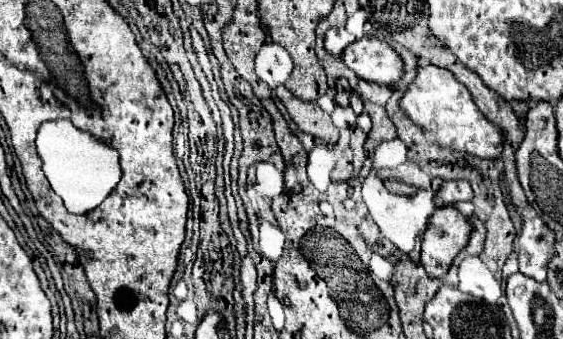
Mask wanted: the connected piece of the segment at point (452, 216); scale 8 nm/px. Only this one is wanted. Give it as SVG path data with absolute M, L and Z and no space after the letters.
M452 205L434 211L422 237L422 265L430 277L448 273L452 259L468 243L470 231L470 223Z

